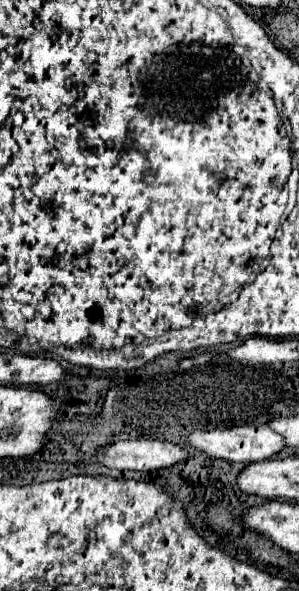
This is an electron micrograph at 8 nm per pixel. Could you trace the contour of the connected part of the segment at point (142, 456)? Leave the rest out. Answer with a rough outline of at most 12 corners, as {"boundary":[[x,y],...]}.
{"boundary":[[125,440],[99,450],[115,470],[155,472],[187,460],[173,442]]}

